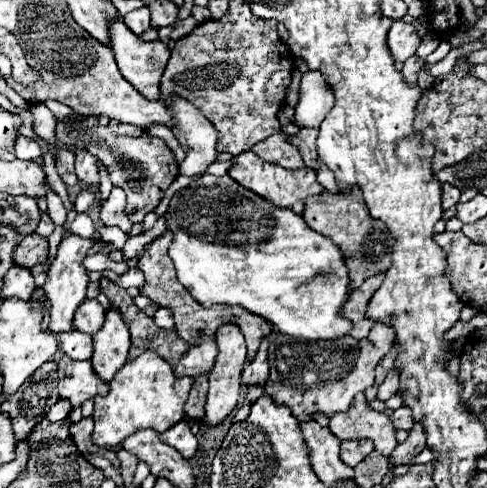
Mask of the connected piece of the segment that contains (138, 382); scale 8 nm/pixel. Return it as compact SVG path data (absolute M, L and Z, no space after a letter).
M145 351L137 359L129 359L109 381L109 393L105 397L95 397L95 429L93 443L99 447L117 447L135 431L153 429L157 433L167 431L185 417L183 405L189 397L193 379L179 379L173 375L173 369L159 359L153 351Z

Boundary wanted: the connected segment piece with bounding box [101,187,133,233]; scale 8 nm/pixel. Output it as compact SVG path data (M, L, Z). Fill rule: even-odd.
M113 187L109 199L101 207L101 221L107 227L119 227L123 233L131 231L131 221L125 213L125 195L119 191L119 187Z

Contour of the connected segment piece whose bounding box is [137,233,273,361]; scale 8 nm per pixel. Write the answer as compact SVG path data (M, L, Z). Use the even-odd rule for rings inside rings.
M163 233L159 239L155 239L147 249L145 253L141 255L137 267L145 273L145 287L141 289L141 293L145 297L149 297L151 301L155 301L157 305L161 307L167 307L171 309L173 317L175 317L175 329L179 331L179 335L189 343L189 345L195 345L199 343L199 335L205 333L209 337L215 337L217 329L225 323L233 323L241 329L241 333L245 335L245 341L247 341L247 359L251 361L255 355L257 355L257 349L259 349L259 343L271 335L271 323L267 323L265 319L259 319L257 315L251 315L249 311L243 311L243 307L211 307L209 311L199 305L191 295L189 291L177 281L177 275L175 275L175 267L173 267L173 261L171 257L167 255L167 249L171 245L171 235Z

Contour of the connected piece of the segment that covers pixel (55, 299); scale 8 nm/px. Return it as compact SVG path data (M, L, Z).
M67 233L67 237L63 237L59 249L57 249L57 257L49 267L49 281L45 281L43 291L45 297L51 303L49 309L49 331L51 333L63 333L63 331L73 331L73 315L77 311L77 307L85 301L85 289L87 289L87 271L83 267L83 259L87 255L87 249L93 245L95 239L83 239L79 235Z

